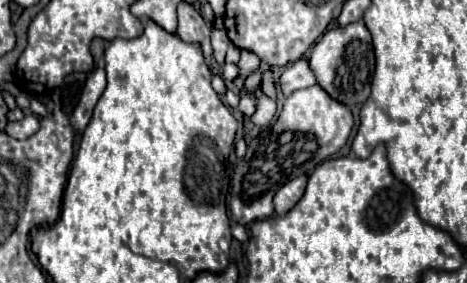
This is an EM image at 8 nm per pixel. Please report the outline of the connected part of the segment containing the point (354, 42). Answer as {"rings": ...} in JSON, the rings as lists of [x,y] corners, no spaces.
{"rings":[[[353,22],[345,28],[337,26],[327,30],[309,56],[309,66],[317,76],[317,84],[337,102],[347,108],[363,104],[371,94],[371,78],[375,70],[375,54],[371,44],[371,34],[363,22]]]}

